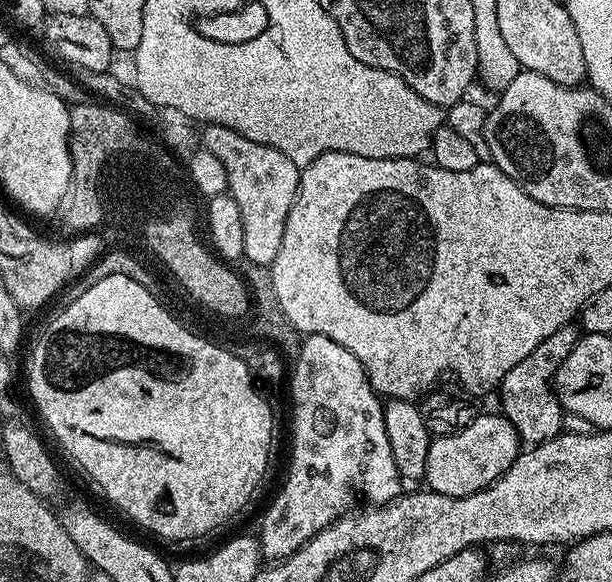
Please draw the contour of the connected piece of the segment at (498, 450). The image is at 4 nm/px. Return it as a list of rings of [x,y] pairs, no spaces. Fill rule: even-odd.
[[[493,412],[493,414],[477,413],[476,418],[466,428],[462,428],[456,434],[441,434],[433,437],[430,444],[430,456],[426,456],[426,472],[423,481],[427,489],[442,496],[470,496],[474,492],[484,490],[492,482],[497,482],[505,472],[514,464],[514,460],[522,453],[522,443],[514,424],[506,420],[503,414]]]

